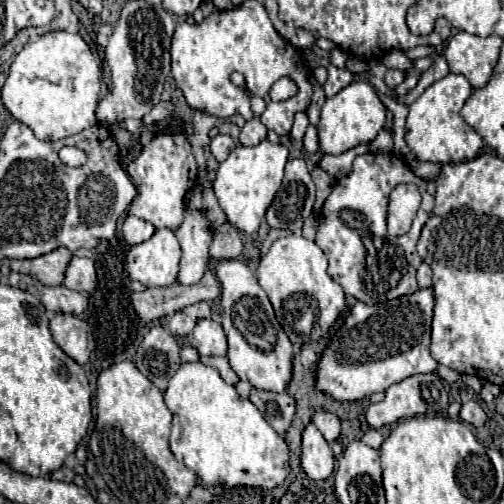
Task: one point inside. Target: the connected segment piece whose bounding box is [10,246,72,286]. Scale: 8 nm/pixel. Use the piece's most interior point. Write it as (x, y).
(49, 269)

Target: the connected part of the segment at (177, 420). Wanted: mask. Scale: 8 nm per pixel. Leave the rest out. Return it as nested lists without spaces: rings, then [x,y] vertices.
[[[202,362],[194,364],[182,364],[180,370],[170,378],[168,388],[164,392],[164,402],[174,414],[172,420],[172,434],[170,434],[170,450],[172,454],[184,460],[184,464],[196,472],[196,476],[206,486],[258,486],[258,488],[276,488],[286,480],[290,474],[288,464],[288,446],[268,422],[264,422],[264,416],[242,398],[234,386],[226,384],[220,376],[220,372],[212,366],[204,366]]]

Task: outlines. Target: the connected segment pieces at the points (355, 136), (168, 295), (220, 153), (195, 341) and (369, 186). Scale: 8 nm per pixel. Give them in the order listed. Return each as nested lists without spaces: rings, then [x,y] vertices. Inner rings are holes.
[[[352,82],[342,88],[334,98],[328,98],[320,112],[318,142],[324,154],[342,154],[362,142],[372,142],[386,126],[386,106],[380,102],[376,90],[368,82]]]
[[[206,268],[202,280],[194,286],[182,286],[174,282],[166,288],[146,288],[142,292],[132,292],[130,302],[136,312],[138,322],[154,322],[164,316],[172,316],[174,312],[192,306],[196,302],[210,302],[220,296],[220,282],[212,268]]]
[[[218,134],[210,140],[210,150],[218,162],[224,162],[226,156],[236,148],[236,142],[228,134]]]
[[[198,320],[192,332],[192,346],[202,356],[226,356],[226,334],[214,320]]]
[[[368,152],[358,156],[354,160],[352,172],[336,182],[332,194],[322,206],[316,244],[328,258],[328,274],[344,288],[346,296],[354,296],[364,304],[380,304],[418,290],[416,270],[420,266],[420,258],[414,246],[422,228],[412,228],[408,234],[390,240],[386,230],[388,194],[396,184],[402,182],[412,182],[420,188],[424,210],[422,222],[426,222],[434,208],[434,196],[426,192],[426,182],[392,154],[388,156]]]

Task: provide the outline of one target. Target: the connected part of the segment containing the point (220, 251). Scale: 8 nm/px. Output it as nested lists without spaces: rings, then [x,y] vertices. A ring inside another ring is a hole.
[[[226,222],[214,230],[214,240],[210,246],[210,262],[234,260],[242,254],[242,250],[244,250],[242,240],[232,224]]]

